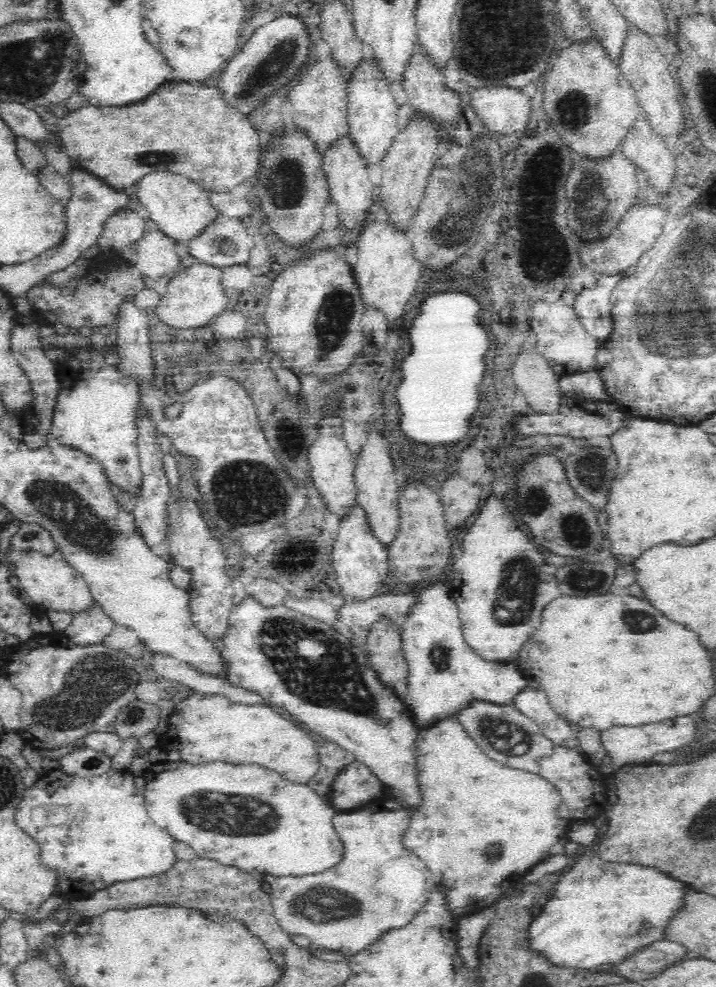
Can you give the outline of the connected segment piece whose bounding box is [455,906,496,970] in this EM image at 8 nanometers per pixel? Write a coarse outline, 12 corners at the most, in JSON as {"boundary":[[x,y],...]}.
{"boundary":[[488,906],[456,918],[466,969],[479,965],[479,942],[495,914]]}

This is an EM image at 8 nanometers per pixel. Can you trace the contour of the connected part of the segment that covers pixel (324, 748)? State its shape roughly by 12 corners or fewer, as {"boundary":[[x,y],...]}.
{"boundary":[[319,735],[318,772],[308,786],[332,801],[332,784],[356,758]]}

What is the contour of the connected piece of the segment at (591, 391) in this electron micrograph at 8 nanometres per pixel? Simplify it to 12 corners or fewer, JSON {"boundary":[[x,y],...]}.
{"boundary":[[596,369],[560,378],[564,397],[612,403]]}

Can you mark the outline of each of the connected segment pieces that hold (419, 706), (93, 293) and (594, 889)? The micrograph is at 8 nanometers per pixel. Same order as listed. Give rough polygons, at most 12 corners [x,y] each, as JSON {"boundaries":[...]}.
{"boundaries":[[[448,583],[402,620],[404,705],[426,729],[474,700],[514,705],[516,662],[463,637]],[[120,252],[25,296],[39,326],[112,327],[150,282]],[[584,852],[530,926],[552,963],[608,970],[664,940],[691,886]]]}

